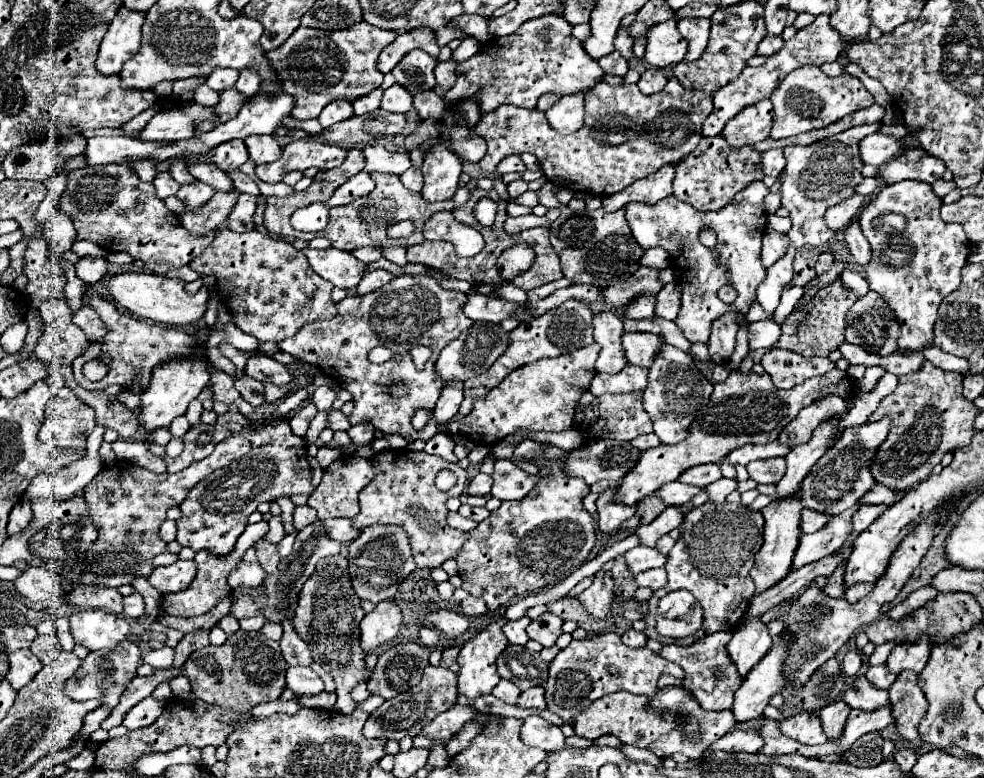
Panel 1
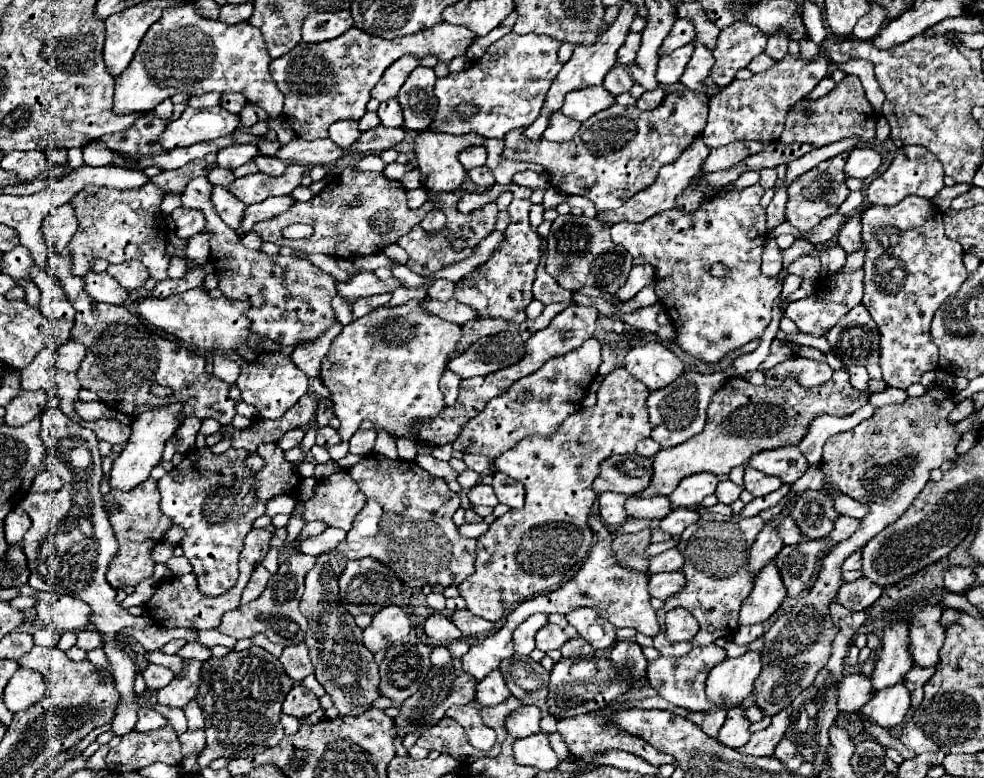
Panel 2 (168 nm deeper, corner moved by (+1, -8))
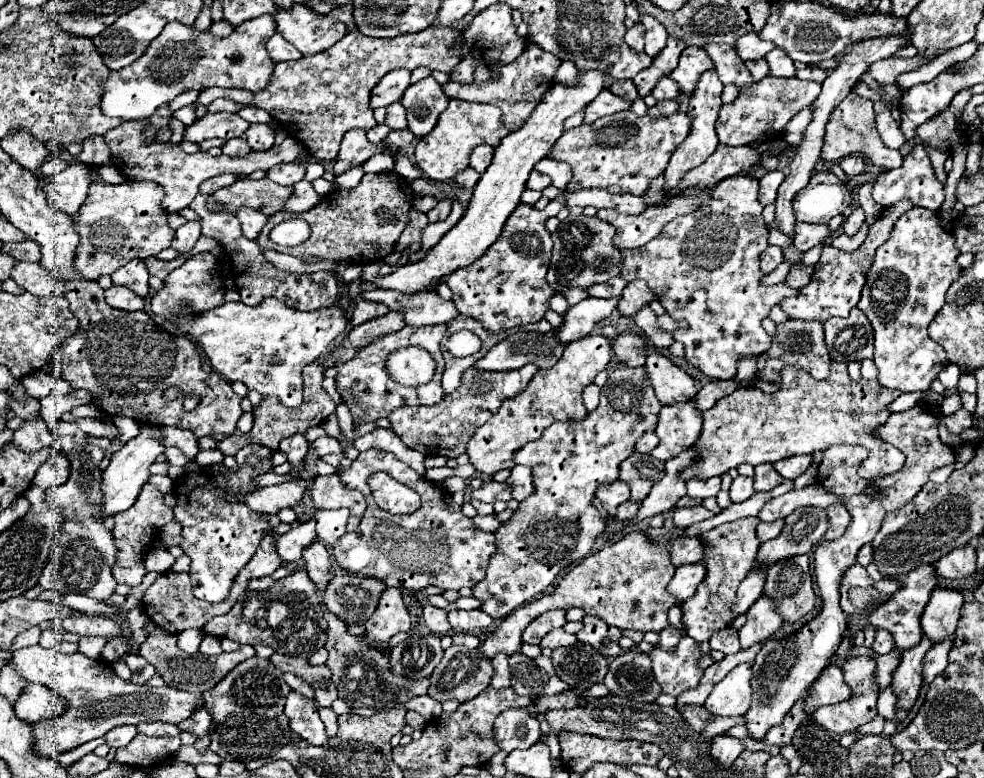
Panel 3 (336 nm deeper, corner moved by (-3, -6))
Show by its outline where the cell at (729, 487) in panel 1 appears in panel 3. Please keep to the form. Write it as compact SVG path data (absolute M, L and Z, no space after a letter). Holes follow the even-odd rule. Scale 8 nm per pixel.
M736 476L736 478L732 480L732 486L730 486L730 500L732 500L732 502L744 502L744 500L750 498L752 494L754 494L752 478Z

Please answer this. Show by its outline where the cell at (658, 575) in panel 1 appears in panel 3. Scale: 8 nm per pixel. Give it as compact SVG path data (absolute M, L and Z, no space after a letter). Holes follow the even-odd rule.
M688 564L688 566L678 566L676 574L672 576L670 584L668 584L668 592L678 600L684 602L686 598L690 598L696 592L696 586L700 584L700 580L704 578L706 570L704 564Z

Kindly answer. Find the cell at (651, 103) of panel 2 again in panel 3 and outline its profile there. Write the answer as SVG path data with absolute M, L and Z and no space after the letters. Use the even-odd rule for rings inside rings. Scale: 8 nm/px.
M660 100L660 102L656 102L656 106L652 106L652 108L648 108L648 116L670 116L670 114L674 114L678 110L678 104L674 102L674 100Z

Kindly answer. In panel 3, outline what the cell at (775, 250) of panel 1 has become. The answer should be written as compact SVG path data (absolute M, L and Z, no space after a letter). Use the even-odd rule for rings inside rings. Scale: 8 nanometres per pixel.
M768 246L764 250L764 254L760 254L760 268L764 270L764 274L772 272L778 268L778 264L784 262L784 254L782 254L782 248L778 246Z

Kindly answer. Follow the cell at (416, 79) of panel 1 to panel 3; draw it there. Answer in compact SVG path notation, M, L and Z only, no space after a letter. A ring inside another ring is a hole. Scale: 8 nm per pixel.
M428 76L412 84L400 102L406 108L408 130L416 136L426 136L436 126L440 114L446 110L448 96L442 92L440 84Z

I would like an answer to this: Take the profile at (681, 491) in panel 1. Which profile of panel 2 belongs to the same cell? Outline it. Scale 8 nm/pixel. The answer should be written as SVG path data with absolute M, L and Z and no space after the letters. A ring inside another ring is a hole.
M632 496L626 500L626 506L628 508L628 518L646 518L646 520L662 520L670 510L672 510L672 504L666 496L654 496L654 498L638 498L638 496Z

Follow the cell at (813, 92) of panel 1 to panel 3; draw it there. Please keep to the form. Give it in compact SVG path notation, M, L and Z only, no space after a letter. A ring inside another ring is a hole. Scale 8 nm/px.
M851 92L830 114L830 122L826 124L826 136L822 146L824 160L840 160L850 154L862 154L872 164L882 168L896 168L900 164L900 152L892 152L884 146L878 130L876 130L873 102Z

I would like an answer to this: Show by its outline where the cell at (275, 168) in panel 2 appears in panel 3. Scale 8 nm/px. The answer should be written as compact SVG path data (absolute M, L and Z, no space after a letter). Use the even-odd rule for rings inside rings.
M280 164L280 166L274 166L272 170L268 170L268 178L272 182L278 182L282 186L294 186L296 182L300 182L304 178L304 164Z

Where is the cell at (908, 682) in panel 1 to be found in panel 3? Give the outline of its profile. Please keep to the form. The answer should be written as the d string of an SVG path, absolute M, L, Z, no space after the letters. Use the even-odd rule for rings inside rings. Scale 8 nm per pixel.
M948 638L948 642L942 642L940 646L932 646L926 656L924 656L924 662L922 662L922 678L924 682L932 682L946 666L948 666L948 650L952 648L952 640L954 638Z

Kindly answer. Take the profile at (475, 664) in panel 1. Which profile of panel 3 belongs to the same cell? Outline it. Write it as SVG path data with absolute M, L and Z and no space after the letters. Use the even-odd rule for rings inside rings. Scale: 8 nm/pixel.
M632 532L620 538L612 538L602 550L590 554L574 570L570 570L552 594L544 594L542 598L532 600L520 606L516 612L508 614L498 626L498 632L490 634L484 640L480 652L488 660L492 660L498 652L518 654L522 648L520 636L534 618L538 618L548 610L568 610L572 606L582 608L586 614L604 618L604 622L620 630L630 628L640 632L648 630L660 632L668 626L668 616L666 616L668 608L676 604L676 600L666 590L674 570L676 568L672 566L668 552L660 550L658 546L652 546L642 532Z

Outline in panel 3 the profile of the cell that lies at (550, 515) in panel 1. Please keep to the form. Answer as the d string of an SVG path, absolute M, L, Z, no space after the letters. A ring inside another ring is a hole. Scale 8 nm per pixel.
M618 366L608 374L608 382L600 390L600 406L594 412L588 412L588 416L578 422L556 422L548 426L538 440L528 442L524 448L514 452L514 462L532 470L534 494L522 500L512 518L508 522L502 522L502 526L494 532L496 554L490 556L486 578L472 588L472 596L482 602L480 610L496 620L508 616L520 604L532 602L534 598L550 590L562 570L574 566L592 552L598 534L602 534L606 526L606 522L600 518L598 508L594 506L596 490L602 484L614 482L618 478L620 462L624 462L634 452L636 440L642 434L656 430L660 406L662 404L654 396L644 368Z

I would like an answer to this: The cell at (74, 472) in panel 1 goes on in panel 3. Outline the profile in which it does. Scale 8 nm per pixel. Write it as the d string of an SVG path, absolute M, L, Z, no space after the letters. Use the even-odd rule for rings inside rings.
M54 452L36 472L34 484L42 490L60 486L68 480L68 458L62 452Z

